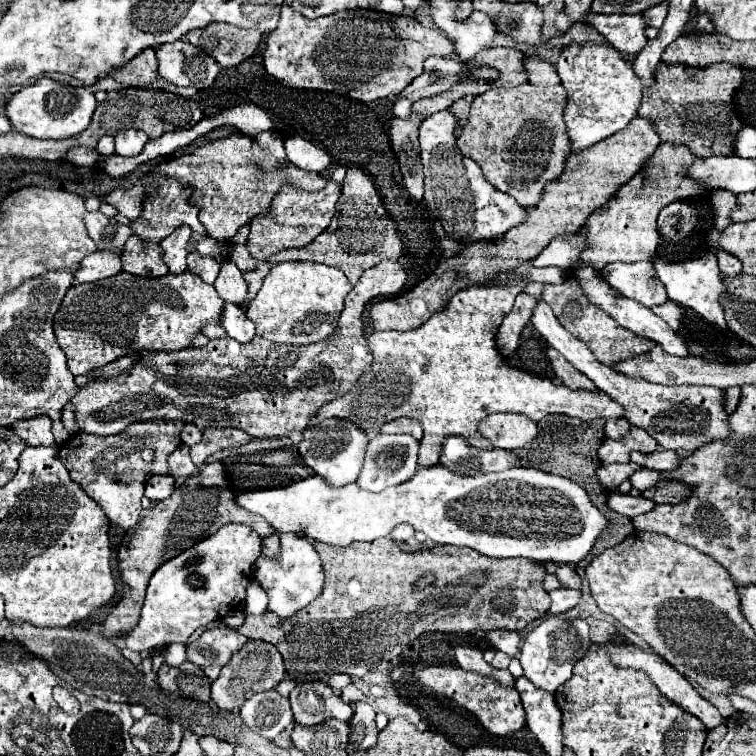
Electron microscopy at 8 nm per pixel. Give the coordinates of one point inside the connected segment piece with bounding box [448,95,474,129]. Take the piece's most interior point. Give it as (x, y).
(460, 109)

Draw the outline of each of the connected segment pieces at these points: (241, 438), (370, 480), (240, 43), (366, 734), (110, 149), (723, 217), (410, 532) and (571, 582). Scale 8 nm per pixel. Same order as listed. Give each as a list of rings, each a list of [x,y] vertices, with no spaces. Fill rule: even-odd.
[[[208,427],[202,431],[202,441],[190,447],[190,455],[194,465],[202,467],[212,453],[222,449],[234,449],[234,447],[246,445],[248,441],[252,441],[252,435],[248,435],[246,431],[232,429],[232,427],[226,427],[226,429]]]
[[[372,435],[364,455],[364,467],[356,483],[366,491],[384,491],[386,487],[400,485],[414,477],[416,473],[416,455],[418,455],[418,441],[412,435]]]
[[[210,23],[208,27],[188,31],[184,39],[212,55],[222,67],[236,67],[256,51],[260,37],[262,33],[258,29]]]
[[[354,703],[354,717],[350,721],[350,743],[352,747],[358,749],[370,749],[376,745],[378,729],[374,723],[374,709],[368,703]]]
[[[105,135],[97,144],[97,152],[101,156],[108,156],[115,152],[114,137]]]
[[[718,189],[718,191],[712,191],[710,195],[712,199],[712,215],[714,215],[714,225],[716,227],[726,227],[730,223],[728,219],[728,213],[732,207],[736,207],[736,195],[726,191],[726,189]]]
[[[407,523],[397,525],[392,531],[392,539],[394,541],[408,541],[410,537],[414,537],[414,529]]]
[[[558,565],[556,577],[562,583],[562,587],[572,587],[572,589],[580,589],[582,587],[582,579],[578,577],[578,573],[574,571],[572,565]]]

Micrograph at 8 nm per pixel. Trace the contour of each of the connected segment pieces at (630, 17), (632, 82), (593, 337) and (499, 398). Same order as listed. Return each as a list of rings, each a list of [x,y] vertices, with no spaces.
[[[590,13],[590,23],[602,33],[620,53],[638,55],[646,43],[646,29],[648,23],[644,15],[640,14],[596,14]]]
[[[570,43],[560,51],[556,71],[568,93],[564,121],[572,141],[572,155],[624,129],[640,107],[642,83],[632,65],[610,43]]]
[[[568,277],[562,285],[544,285],[542,297],[552,307],[556,319],[560,321],[560,325],[566,331],[570,331],[574,337],[584,341],[586,347],[594,353],[594,357],[604,365],[612,365],[612,363],[618,363],[622,359],[642,355],[642,353],[646,353],[654,347],[652,341],[640,337],[640,335],[632,335],[632,331],[620,327],[610,315],[600,311],[598,307],[592,307],[592,303],[588,303],[588,299],[580,291],[576,279],[572,279],[572,277]]]
[[[546,267],[546,269],[528,269],[524,273],[524,279],[514,285],[492,285],[492,287],[468,287],[460,293],[456,293],[444,311],[432,315],[422,327],[412,331],[378,331],[368,337],[368,347],[374,353],[372,365],[364,369],[358,383],[350,387],[350,391],[334,401],[324,403],[316,415],[312,415],[312,423],[318,423],[326,417],[336,419],[348,419],[350,423],[356,423],[362,431],[378,431],[384,423],[410,417],[416,419],[422,429],[422,451],[418,457],[420,467],[432,467],[438,463],[442,443],[450,435],[464,437],[472,447],[478,449],[492,449],[490,441],[480,437],[478,423],[492,415],[492,413],[522,413],[534,421],[540,421],[542,417],[550,413],[578,417],[582,421],[590,421],[596,417],[604,419],[620,419],[624,417],[624,407],[610,399],[602,391],[584,391],[584,389],[570,389],[566,385],[554,385],[548,377],[536,377],[524,371],[518,371],[506,363],[506,359],[496,351],[494,335],[504,319],[504,315],[512,309],[514,297],[524,291],[526,283],[540,281],[540,283],[562,283],[566,279],[566,273],[560,267]]]

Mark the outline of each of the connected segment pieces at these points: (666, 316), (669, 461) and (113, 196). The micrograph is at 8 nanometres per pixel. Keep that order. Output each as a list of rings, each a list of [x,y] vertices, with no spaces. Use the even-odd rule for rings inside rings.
[[[668,301],[668,303],[664,303],[664,305],[656,305],[652,311],[654,311],[656,315],[660,315],[660,319],[664,319],[664,321],[668,323],[668,327],[672,327],[672,331],[678,331],[678,329],[680,329],[682,309],[680,309],[676,303]]]
[[[632,451],[630,461],[638,463],[640,467],[654,469],[654,471],[670,471],[676,469],[680,463],[680,457],[674,451],[652,451],[652,453],[640,453]]]
[[[142,181],[136,183],[132,189],[114,189],[112,193],[106,195],[106,203],[114,205],[120,211],[120,215],[126,215],[130,221],[140,217],[142,199],[144,199]]]

